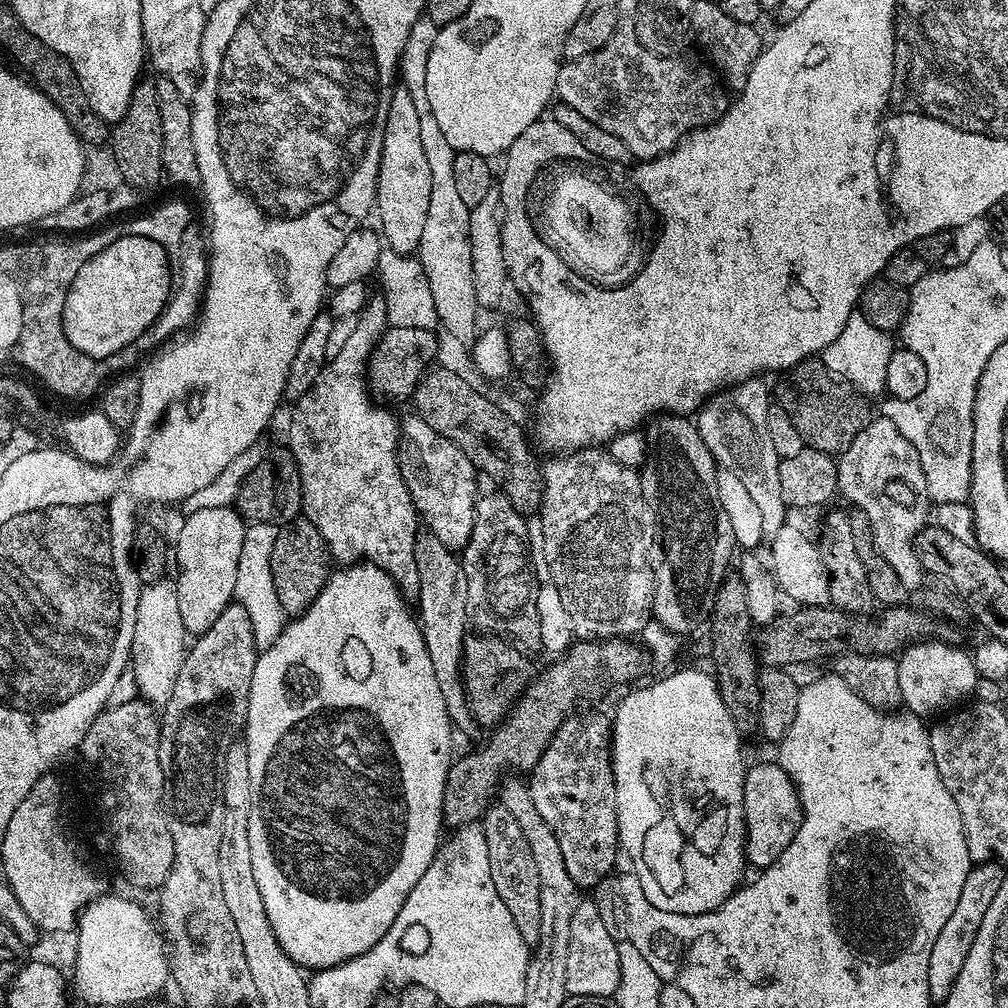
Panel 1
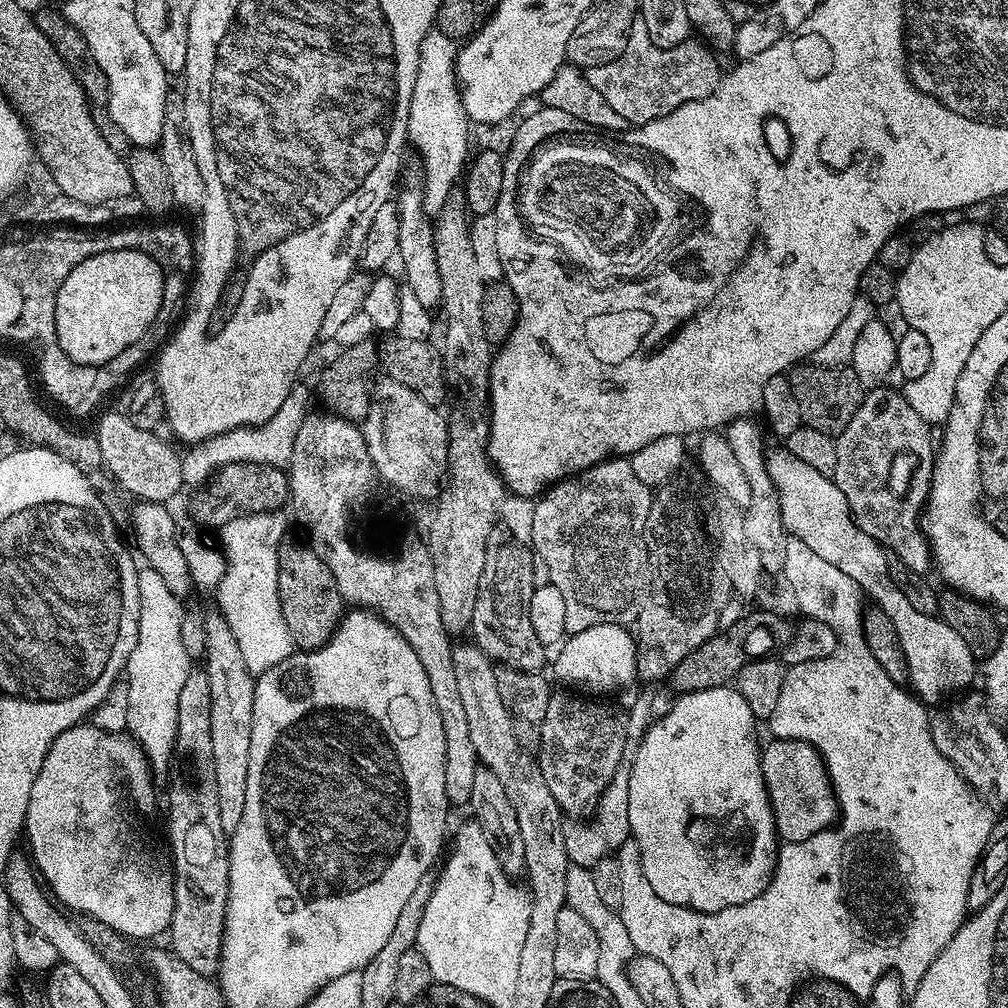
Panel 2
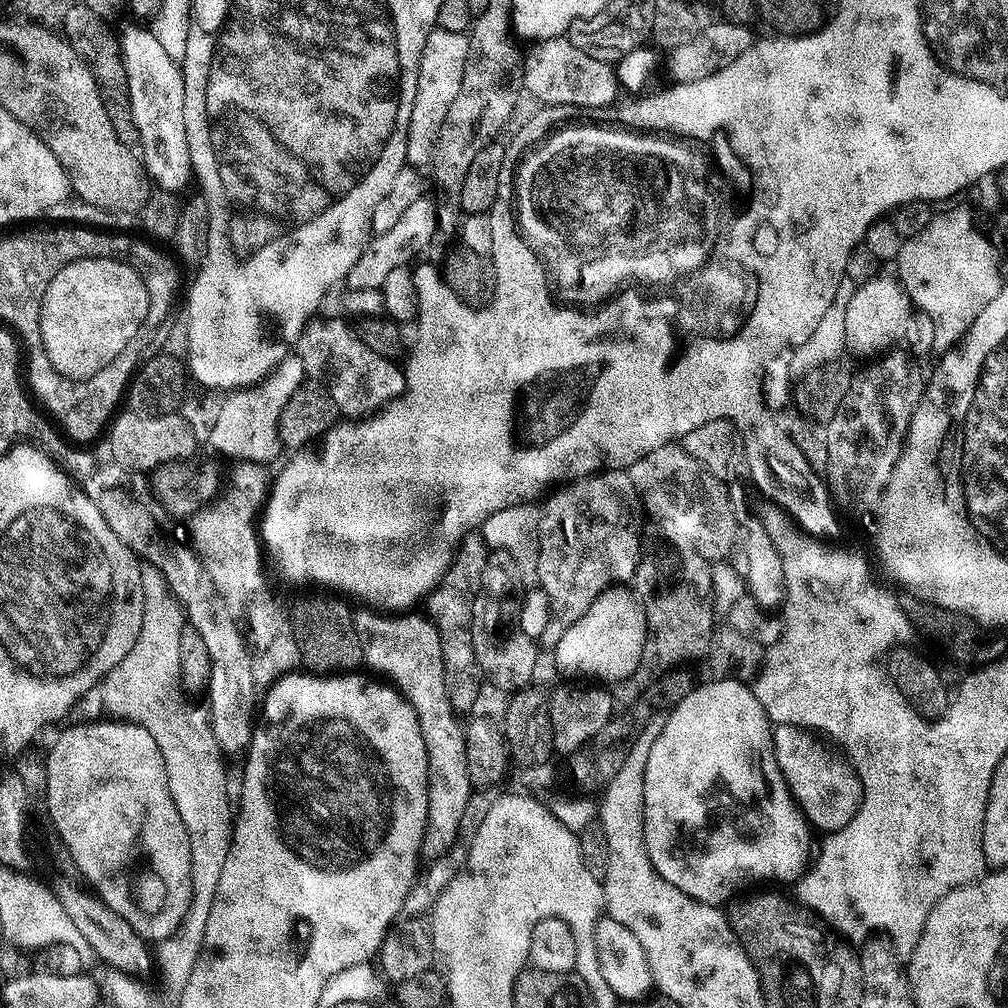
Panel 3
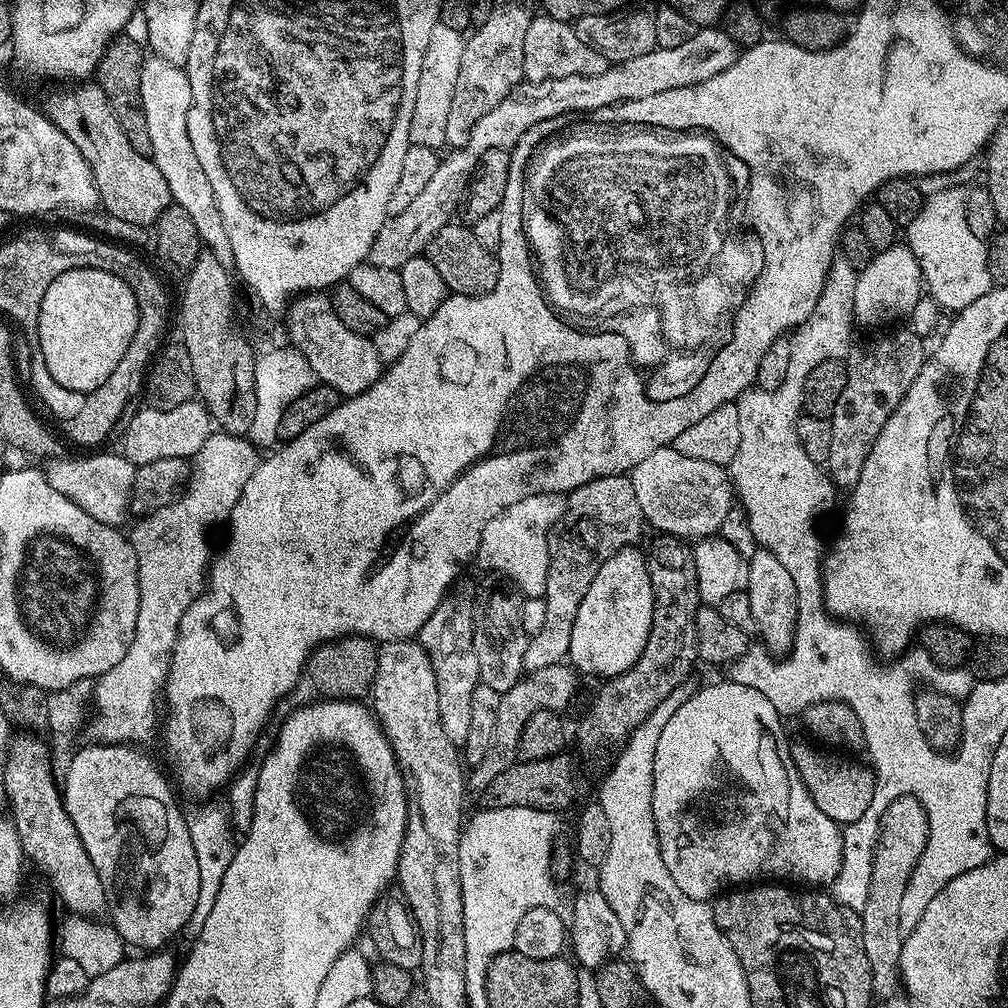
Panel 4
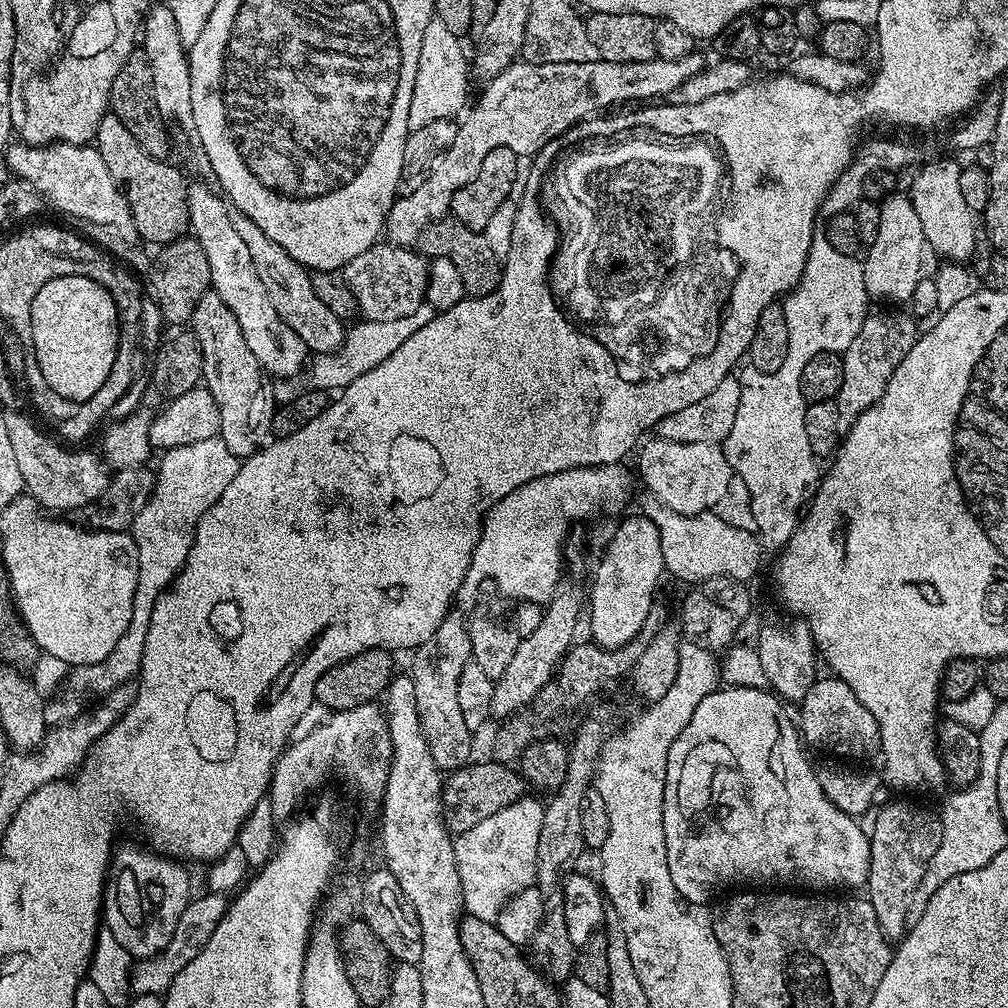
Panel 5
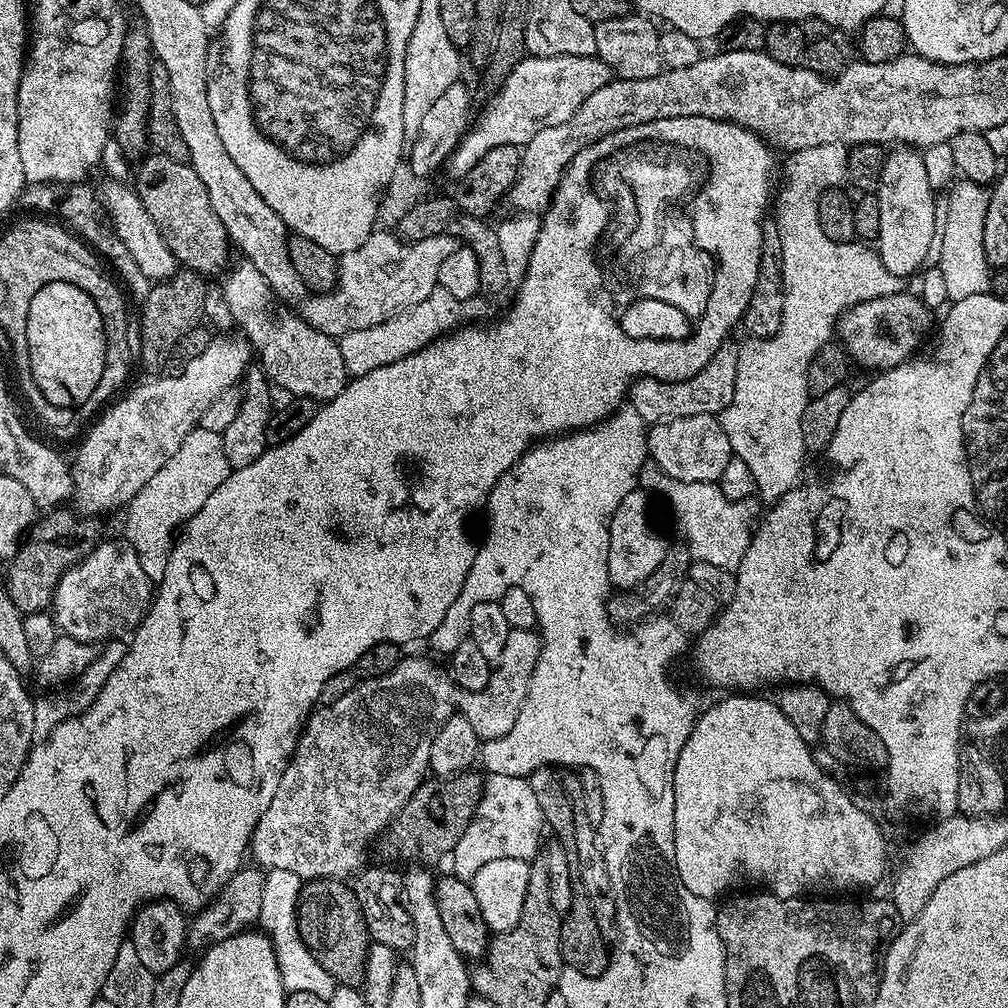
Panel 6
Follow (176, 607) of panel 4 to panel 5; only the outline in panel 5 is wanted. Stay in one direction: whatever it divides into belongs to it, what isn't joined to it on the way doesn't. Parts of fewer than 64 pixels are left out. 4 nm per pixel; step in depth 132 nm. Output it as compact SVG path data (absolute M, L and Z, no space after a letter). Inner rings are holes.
M219 436L205 438L202 442L190 442L190 446L169 448L161 456L164 457L160 460L160 469L157 467L154 472L156 485L150 502L144 507L142 514L138 514L138 518L134 518L130 529L130 535L136 544L138 554L138 586L134 590L134 610L130 618L130 626L126 630L126 634L122 634L122 638L118 638L118 646L114 646L114 650L110 650L110 654L106 654L106 658L102 662L86 664L79 670L67 673L66 688L68 686L70 691L77 692L80 696L104 698L121 684L129 683L139 673L146 634L150 630L150 614L160 595L172 586L176 575L182 570L192 549L194 534L202 514L206 514L206 510L210 510L210 506L214 506L214 502L218 502L222 490L226 490L226 486L230 486L230 482L234 482L234 474L238 474L241 466L241 461L234 454L230 454L226 442L222 442Z

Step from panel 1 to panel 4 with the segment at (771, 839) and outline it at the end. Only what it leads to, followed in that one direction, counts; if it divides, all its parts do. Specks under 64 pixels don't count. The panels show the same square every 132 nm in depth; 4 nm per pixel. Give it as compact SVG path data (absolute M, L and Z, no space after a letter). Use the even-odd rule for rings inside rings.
M795 742L789 747L791 760L798 770L799 777L802 778L807 792L814 799L814 804L818 806L822 813L837 824L853 824L858 818L862 818L866 809L870 806L876 789L876 778L869 765L858 763L844 754L831 752L821 747L806 742Z

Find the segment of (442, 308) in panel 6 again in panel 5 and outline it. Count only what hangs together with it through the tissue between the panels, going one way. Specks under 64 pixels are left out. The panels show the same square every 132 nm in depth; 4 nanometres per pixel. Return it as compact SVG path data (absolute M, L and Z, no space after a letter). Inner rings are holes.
M425 302L418 306L418 310L414 310L414 314L406 314L406 318L394 318L390 322L361 319L359 322L353 323L345 331L344 341L339 350L311 357L306 368L307 387L312 390L333 390L332 388L343 390L346 386L350 386L350 382L354 382L354 378L366 374L366 370L374 370L374 366L378 366L378 362L390 358L390 354L394 354L394 350L398 350L398 346L402 346L402 342L406 342L406 338L410 338L410 334L422 330L422 326L426 326L426 322L430 322L433 314L434 309Z

